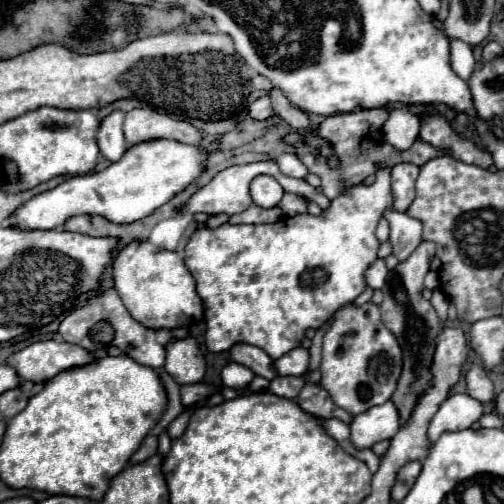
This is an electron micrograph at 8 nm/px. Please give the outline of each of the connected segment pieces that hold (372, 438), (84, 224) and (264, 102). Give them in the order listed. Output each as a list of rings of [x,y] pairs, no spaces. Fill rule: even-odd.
[[[387,400],[385,404],[381,406],[373,406],[369,408],[365,414],[357,414],[351,422],[351,442],[357,446],[357,448],[371,448],[375,442],[381,442],[381,440],[391,440],[397,430],[401,428],[401,418],[397,414],[397,408],[393,406],[391,400]]]
[[[73,216],[63,224],[63,230],[67,232],[79,232],[79,234],[89,234],[91,232],[91,222],[89,216]]]
[[[261,96],[261,98],[257,98],[255,102],[249,104],[247,110],[249,110],[247,114],[249,114],[253,120],[267,120],[267,118],[273,116],[273,108],[271,108],[271,100],[269,100],[269,96]]]

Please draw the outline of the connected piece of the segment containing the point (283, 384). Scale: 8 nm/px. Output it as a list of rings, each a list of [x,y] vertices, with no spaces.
[[[305,374],[303,376],[277,376],[271,380],[269,392],[289,398],[289,400],[295,400],[303,386],[305,386]]]

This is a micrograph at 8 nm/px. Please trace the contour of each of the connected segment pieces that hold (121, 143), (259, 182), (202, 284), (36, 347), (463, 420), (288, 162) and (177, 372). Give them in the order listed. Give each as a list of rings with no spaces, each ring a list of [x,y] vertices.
[[[113,110],[109,116],[103,118],[99,132],[95,136],[97,146],[101,150],[101,154],[109,160],[109,162],[117,162],[129,148],[129,144],[125,142],[125,116],[127,113],[121,110]]]
[[[257,176],[253,178],[251,186],[249,186],[249,194],[253,198],[253,202],[261,208],[273,208],[279,204],[279,200],[283,198],[283,188],[279,186],[279,182],[271,176]]]
[[[383,168],[379,170],[377,174],[377,180],[369,186],[365,184],[359,184],[359,186],[351,186],[345,194],[337,196],[335,200],[331,200],[329,208],[325,208],[319,216],[313,216],[313,214],[297,214],[293,218],[285,218],[285,220],[277,220],[273,224],[259,224],[259,226],[233,226],[233,224],[223,224],[215,230],[209,230],[209,228],[199,228],[189,244],[185,246],[185,266],[187,270],[191,272],[191,276],[195,278],[197,282],[197,294],[203,302],[203,310],[205,310],[205,322],[207,322],[207,348],[211,352],[223,352],[223,350],[229,350],[233,344],[237,342],[245,342],[245,344],[251,344],[251,346],[257,346],[261,350],[265,350],[273,360],[281,358],[283,354],[287,354],[289,350],[293,350],[295,346],[299,346],[299,342],[305,338],[305,330],[307,328],[321,328],[323,322],[327,322],[331,318],[331,314],[339,308],[339,306],[345,306],[347,302],[353,302],[365,288],[367,288],[367,282],[365,282],[365,272],[367,268],[371,266],[371,262],[377,260],[377,250],[379,250],[379,240],[375,236],[375,228],[377,228],[377,222],[381,220],[383,212],[389,208],[393,208],[393,196],[391,196],[391,172],[389,168]]]
[[[43,340],[33,342],[27,348],[11,354],[7,362],[15,368],[21,380],[43,384],[61,370],[83,366],[91,360],[93,356],[81,346],[73,346],[61,340]]]
[[[453,394],[449,396],[437,414],[433,416],[427,436],[429,442],[435,442],[443,432],[457,432],[471,428],[483,416],[483,404],[469,394]]]
[[[281,154],[277,158],[277,164],[285,176],[291,176],[291,178],[305,178],[307,176],[305,164],[295,154]]]
[[[189,336],[183,340],[175,340],[165,346],[165,372],[177,384],[195,384],[205,374],[205,358],[201,354],[199,342]]]

